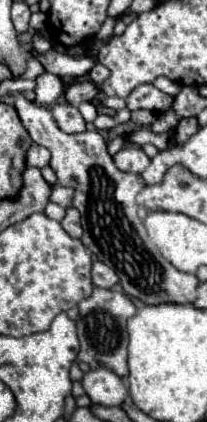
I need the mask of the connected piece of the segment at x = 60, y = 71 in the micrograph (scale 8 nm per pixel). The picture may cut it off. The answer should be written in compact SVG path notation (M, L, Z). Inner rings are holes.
M36 49L30 51L34 55L34 59L38 59L44 67L44 71L60 75L60 77L80 77L84 73L88 73L94 65L94 61L90 57L82 57L82 59L74 59L66 53L58 53L54 49L46 51L46 53L38 53Z

